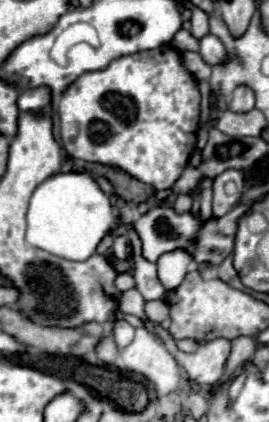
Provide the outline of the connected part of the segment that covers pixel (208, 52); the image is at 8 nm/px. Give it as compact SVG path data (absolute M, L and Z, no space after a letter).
M207 34L201 38L201 50L199 50L201 58L209 64L209 66L217 66L217 64L225 64L229 60L229 54L225 50L225 46L221 44L221 40L213 34Z

